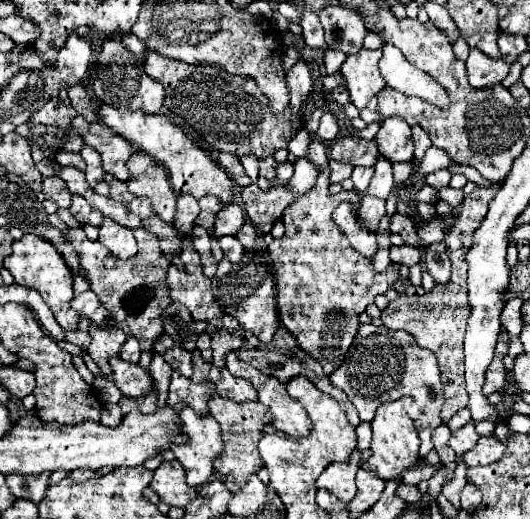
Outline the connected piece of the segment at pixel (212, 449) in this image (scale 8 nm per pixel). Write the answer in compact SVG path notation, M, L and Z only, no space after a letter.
M188 405L178 409L176 415L184 429L186 443L172 441L170 449L174 451L176 459L182 463L188 485L198 487L202 483L208 483L214 475L212 459L222 449L220 425L216 425L216 421L210 415L196 413Z

